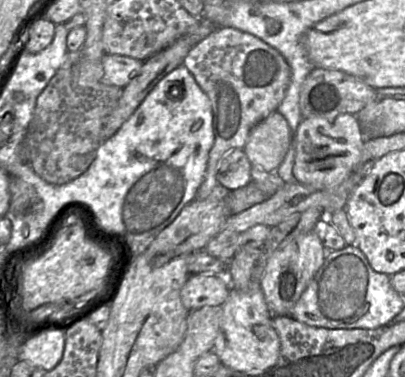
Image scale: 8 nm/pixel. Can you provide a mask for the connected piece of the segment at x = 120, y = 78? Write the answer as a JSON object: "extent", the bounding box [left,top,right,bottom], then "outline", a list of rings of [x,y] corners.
{"extent":[102,54,143,88],"outline":[[[105,54],[102,65],[104,82],[123,88],[140,73],[143,61],[129,56]]]}

